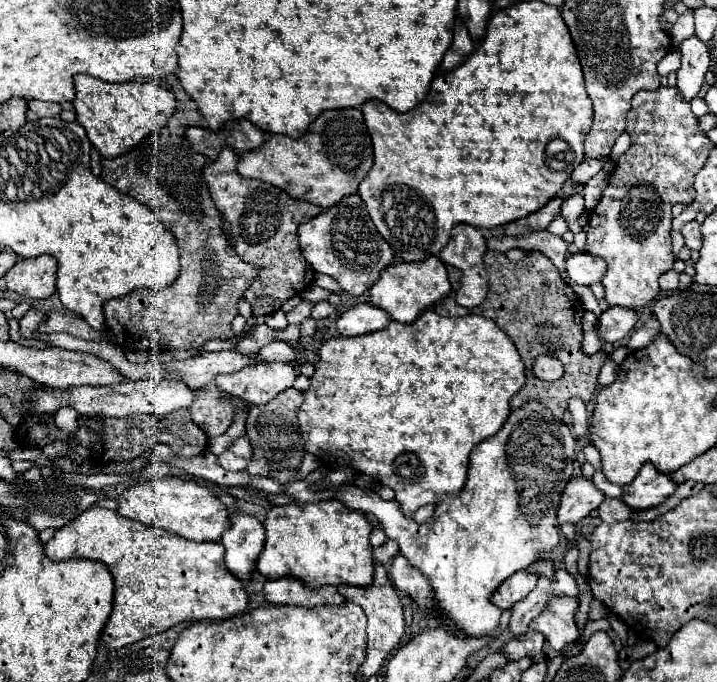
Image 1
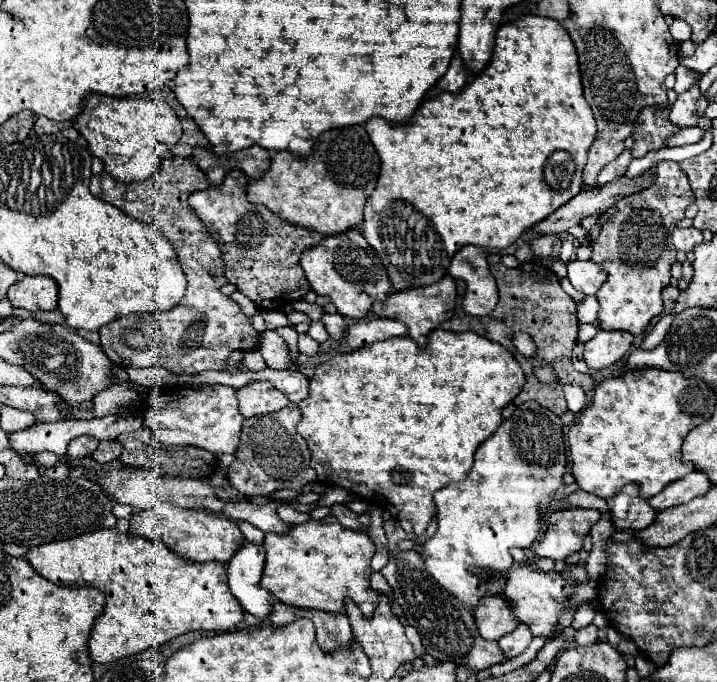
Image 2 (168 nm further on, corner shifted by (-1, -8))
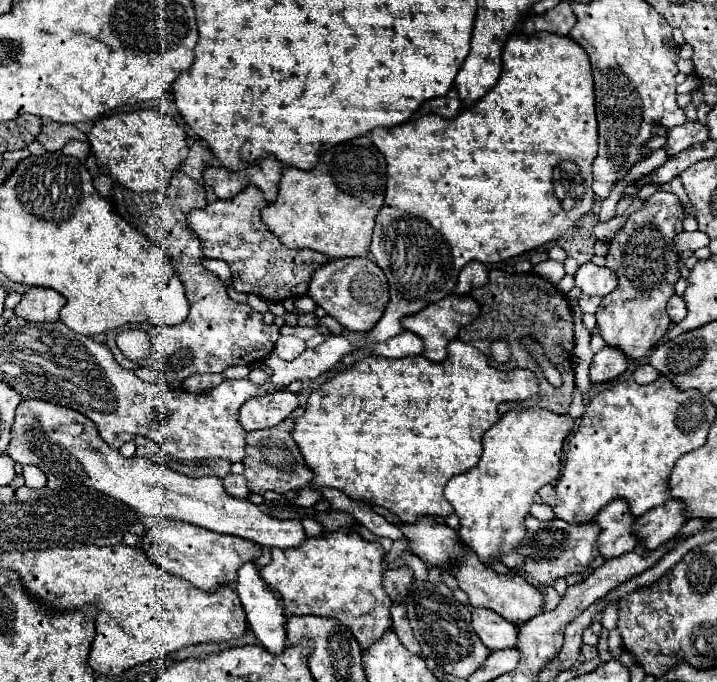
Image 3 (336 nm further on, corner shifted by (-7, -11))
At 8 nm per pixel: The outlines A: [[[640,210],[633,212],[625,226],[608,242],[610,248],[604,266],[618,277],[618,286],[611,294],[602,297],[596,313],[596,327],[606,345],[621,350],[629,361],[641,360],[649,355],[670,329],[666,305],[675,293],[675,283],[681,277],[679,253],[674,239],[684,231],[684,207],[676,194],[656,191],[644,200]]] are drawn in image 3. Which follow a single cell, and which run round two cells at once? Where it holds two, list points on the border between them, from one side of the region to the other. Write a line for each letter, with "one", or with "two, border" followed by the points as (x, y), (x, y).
A: one

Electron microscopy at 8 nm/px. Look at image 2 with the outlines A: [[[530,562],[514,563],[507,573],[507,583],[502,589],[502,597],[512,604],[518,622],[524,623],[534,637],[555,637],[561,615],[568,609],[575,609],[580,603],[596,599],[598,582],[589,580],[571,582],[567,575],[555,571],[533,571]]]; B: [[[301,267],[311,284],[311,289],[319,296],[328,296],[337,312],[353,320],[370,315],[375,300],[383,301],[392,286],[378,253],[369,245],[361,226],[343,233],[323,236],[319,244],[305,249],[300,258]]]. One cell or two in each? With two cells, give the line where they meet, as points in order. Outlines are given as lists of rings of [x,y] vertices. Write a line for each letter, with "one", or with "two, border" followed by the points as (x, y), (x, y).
A: one
B: one

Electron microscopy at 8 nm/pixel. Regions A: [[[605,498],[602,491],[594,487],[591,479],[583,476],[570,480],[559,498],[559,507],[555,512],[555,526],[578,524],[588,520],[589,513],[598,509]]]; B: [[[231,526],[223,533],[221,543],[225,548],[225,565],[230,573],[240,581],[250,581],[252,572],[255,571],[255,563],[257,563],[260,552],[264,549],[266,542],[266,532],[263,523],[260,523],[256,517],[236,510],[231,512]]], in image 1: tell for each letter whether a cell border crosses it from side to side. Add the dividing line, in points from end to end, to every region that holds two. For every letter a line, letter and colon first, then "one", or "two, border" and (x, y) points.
A: one
B: one

